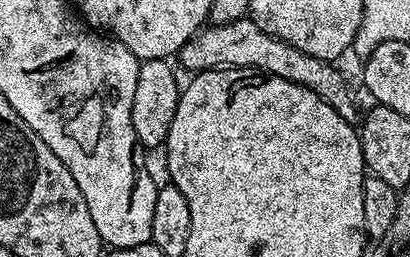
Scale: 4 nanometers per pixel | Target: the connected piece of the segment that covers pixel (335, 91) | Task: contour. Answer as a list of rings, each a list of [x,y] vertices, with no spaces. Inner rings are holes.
[[[250,17],[235,19],[232,23],[205,26],[197,31],[190,41],[186,41],[186,45],[182,45],[182,49],[178,53],[179,59],[181,63],[179,66],[181,68],[184,66],[188,73],[224,71],[227,67],[243,67],[250,71],[260,71],[264,75],[273,75],[282,77],[286,81],[294,81],[306,89],[318,93],[318,97],[322,97],[322,101],[326,101],[326,105],[330,105],[330,109],[334,109],[334,113],[338,113],[348,123],[355,124],[357,122],[358,111],[356,115],[356,103],[352,100],[352,91],[348,88],[343,73],[336,68],[335,62],[310,57],[310,53],[302,53],[302,49],[294,49],[294,45],[286,45],[286,41],[278,41],[278,37],[270,37],[270,33],[262,33],[262,29],[258,29],[258,25],[254,25],[254,21]]]

